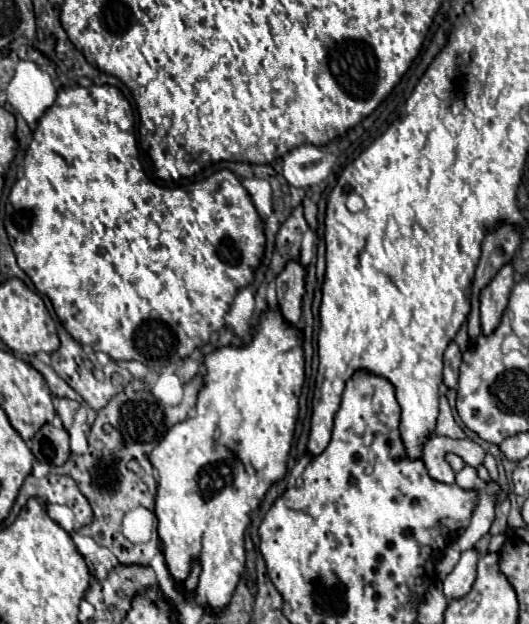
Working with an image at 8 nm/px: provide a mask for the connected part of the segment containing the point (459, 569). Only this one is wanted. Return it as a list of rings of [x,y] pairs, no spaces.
[[[475,548],[461,552],[457,566],[443,580],[443,592],[445,592],[447,600],[461,598],[471,590],[475,576],[477,576],[477,560],[479,560],[479,552]]]

